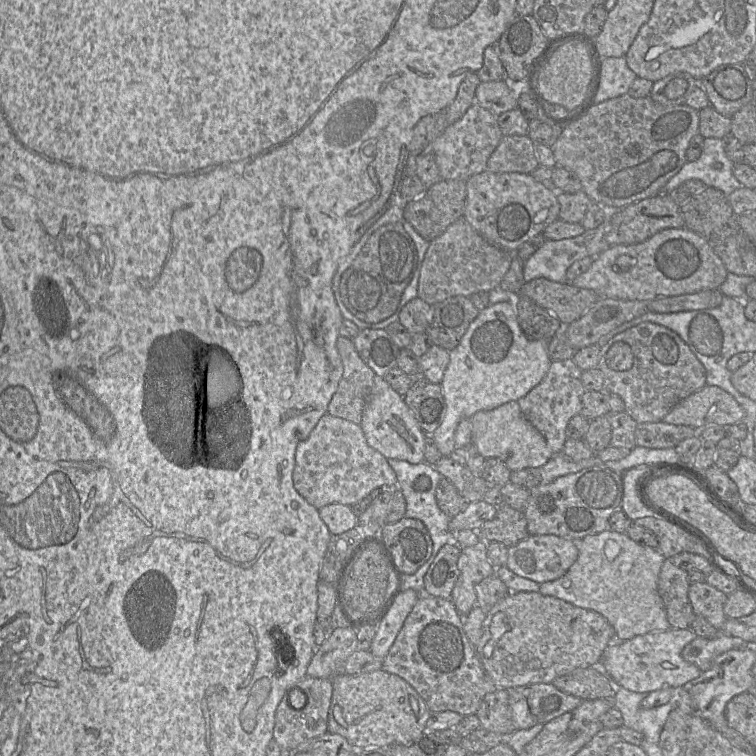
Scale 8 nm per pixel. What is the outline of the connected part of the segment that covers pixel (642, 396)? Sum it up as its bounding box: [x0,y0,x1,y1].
[597,322,706,424]

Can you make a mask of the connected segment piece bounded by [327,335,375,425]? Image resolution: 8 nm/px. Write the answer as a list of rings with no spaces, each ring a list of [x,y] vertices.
[[[339,336],[337,350],[343,365],[343,374],[327,413],[359,424],[367,406],[375,373],[358,355],[353,341]]]

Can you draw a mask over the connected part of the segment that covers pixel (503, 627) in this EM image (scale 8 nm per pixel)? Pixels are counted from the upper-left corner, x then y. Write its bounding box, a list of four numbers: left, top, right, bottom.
[475,592,615,689]

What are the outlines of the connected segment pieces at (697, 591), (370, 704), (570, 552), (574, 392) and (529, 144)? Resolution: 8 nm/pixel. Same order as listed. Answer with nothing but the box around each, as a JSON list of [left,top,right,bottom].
[[688,582,727,633],[328,670,431,748],[505,535,578,584],[517,359,583,454],[486,136,538,174]]

